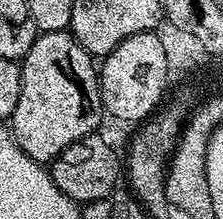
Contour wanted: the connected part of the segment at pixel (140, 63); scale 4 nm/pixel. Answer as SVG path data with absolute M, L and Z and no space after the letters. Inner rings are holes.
M154 32L133 34L125 38L110 54L101 59L98 70L98 91L102 97L103 111L112 116L120 116L135 124L141 124L162 105L164 95L168 90L166 77L168 76L167 57L164 56L164 47L159 35Z

